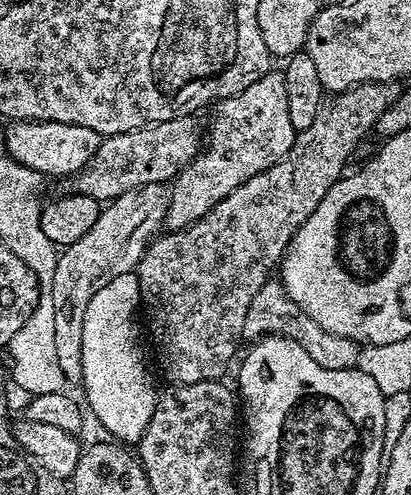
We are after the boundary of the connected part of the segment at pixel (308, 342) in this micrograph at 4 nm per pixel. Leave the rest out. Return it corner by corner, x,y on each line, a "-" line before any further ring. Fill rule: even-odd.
279,279
267,280
261,287
261,291
253,295
253,303
249,303
249,311
245,314
243,336
247,339
288,337
299,341
301,347
309,351
309,359
321,363
321,367
329,367
329,371
354,369
359,363
360,342
345,339
345,335
333,335
333,331
325,331
321,323
305,315
305,311
301,311
301,307
297,307
297,303
289,299
289,295
283,290
282,280

